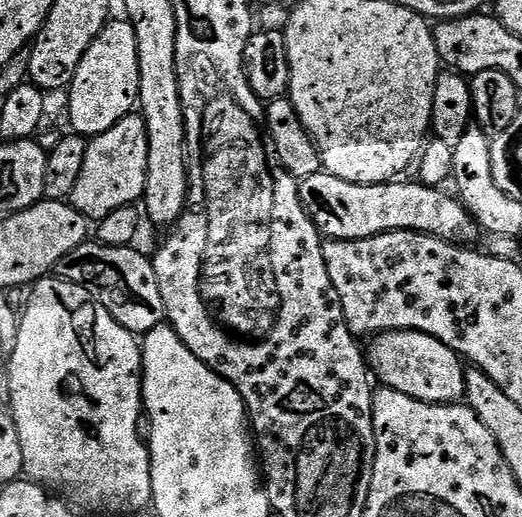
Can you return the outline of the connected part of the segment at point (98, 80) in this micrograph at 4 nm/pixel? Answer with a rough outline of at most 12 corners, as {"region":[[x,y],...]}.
{"region":[[110,20],[69,85],[69,126],[106,133],[139,105],[139,47]]}

